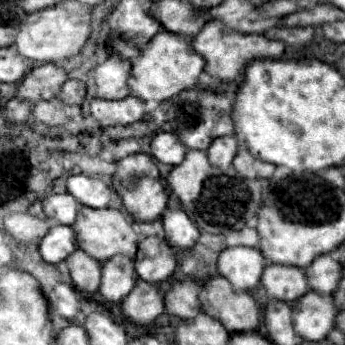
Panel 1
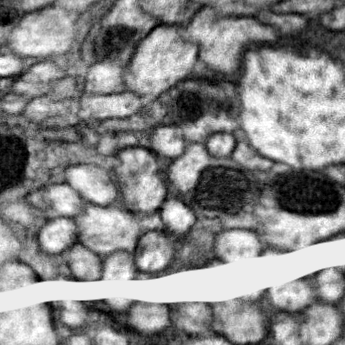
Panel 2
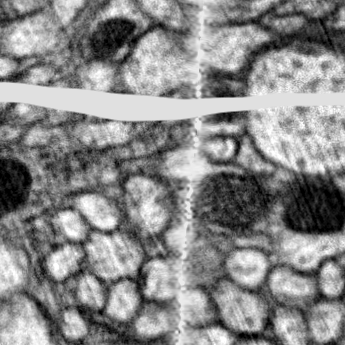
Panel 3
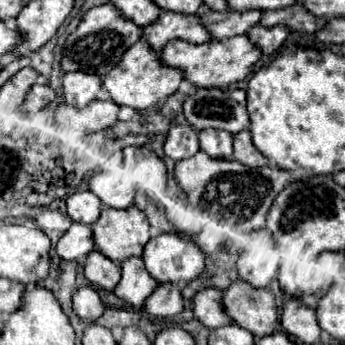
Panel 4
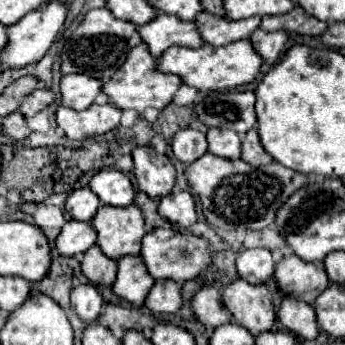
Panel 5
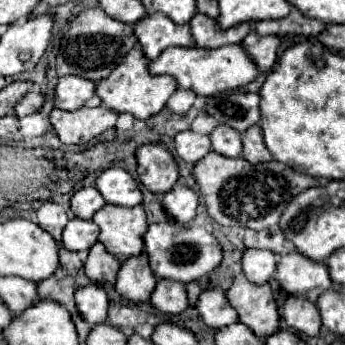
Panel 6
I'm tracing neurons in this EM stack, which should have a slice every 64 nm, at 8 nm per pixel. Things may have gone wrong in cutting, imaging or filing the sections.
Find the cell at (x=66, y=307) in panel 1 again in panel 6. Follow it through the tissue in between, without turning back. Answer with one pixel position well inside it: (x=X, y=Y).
(x=93, y=301)

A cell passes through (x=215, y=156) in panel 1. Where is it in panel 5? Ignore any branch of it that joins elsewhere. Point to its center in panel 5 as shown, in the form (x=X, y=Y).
(x=223, y=143)

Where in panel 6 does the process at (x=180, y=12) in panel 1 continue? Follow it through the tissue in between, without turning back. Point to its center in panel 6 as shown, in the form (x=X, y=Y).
(x=127, y=9)

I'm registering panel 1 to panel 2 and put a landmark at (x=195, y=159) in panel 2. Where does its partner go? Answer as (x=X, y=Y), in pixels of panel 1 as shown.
(x=197, y=167)

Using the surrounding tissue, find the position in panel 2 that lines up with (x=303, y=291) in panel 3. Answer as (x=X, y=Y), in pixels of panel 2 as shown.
(x=304, y=295)

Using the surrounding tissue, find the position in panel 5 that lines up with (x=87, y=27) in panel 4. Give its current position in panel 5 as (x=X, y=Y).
(x=93, y=29)

